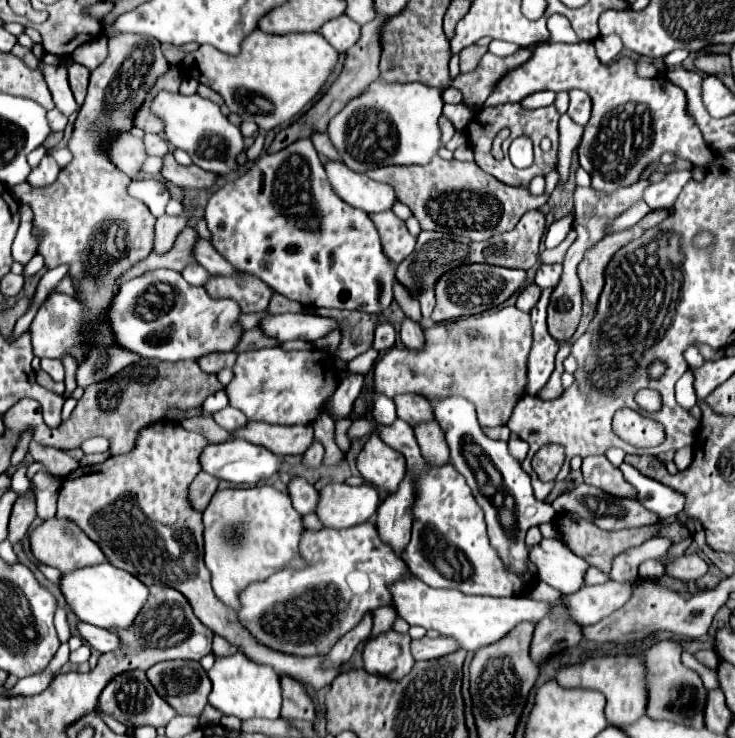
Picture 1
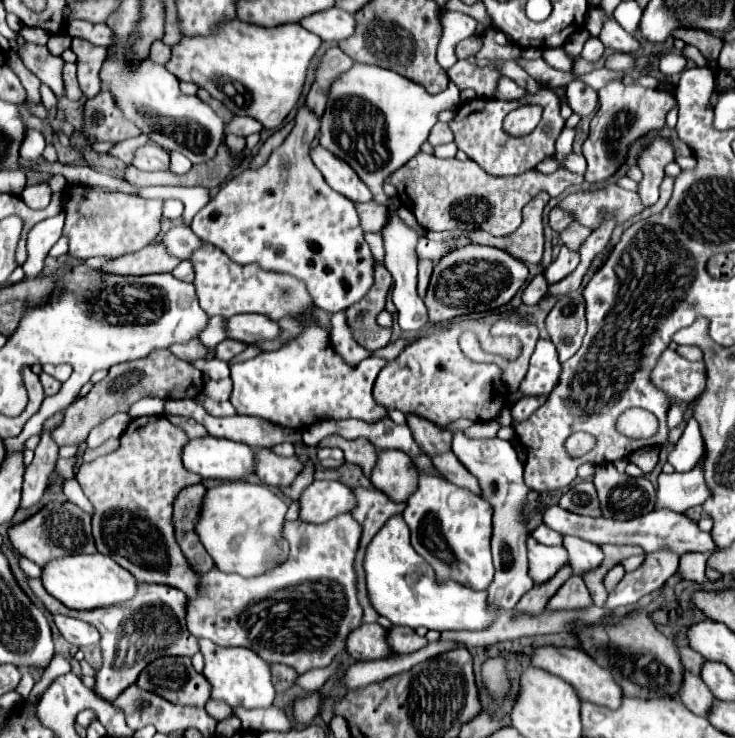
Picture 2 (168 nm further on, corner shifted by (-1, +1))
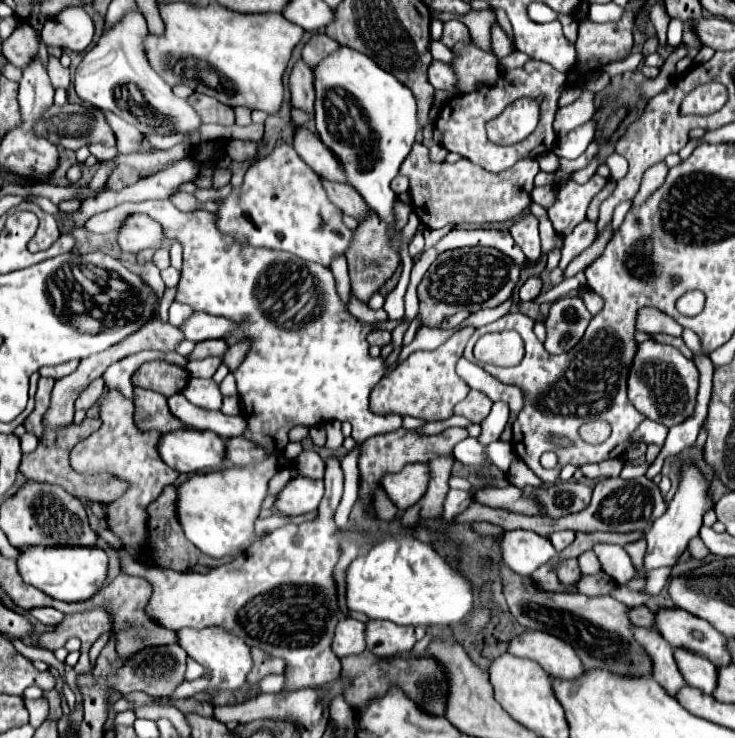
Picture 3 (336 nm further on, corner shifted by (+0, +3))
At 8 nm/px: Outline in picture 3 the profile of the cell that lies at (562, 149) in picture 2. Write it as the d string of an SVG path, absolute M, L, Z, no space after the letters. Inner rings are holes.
M581 91L581 97L567 105L561 107L555 115L555 133L561 137L569 133L573 127L579 127L581 123L587 123L595 113L595 93L591 91Z

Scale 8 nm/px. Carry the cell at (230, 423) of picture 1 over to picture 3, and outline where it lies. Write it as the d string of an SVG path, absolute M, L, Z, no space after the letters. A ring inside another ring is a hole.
M189 379L187 389L183 389L183 395L197 407L221 409L223 395L213 379Z

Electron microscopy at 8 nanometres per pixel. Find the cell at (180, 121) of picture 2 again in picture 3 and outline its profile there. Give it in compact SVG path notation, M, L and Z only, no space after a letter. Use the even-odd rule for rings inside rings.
M129 13L83 57L75 71L75 91L85 103L119 115L141 133L189 133L201 125L201 119L187 99L175 97L171 87L151 69L143 53L145 35L145 19L139 13Z

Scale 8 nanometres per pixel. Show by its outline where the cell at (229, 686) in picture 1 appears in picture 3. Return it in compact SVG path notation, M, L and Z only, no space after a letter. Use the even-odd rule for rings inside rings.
M207 627L207 629L179 629L175 631L179 645L187 651L187 655L191 659L195 659L197 663L209 667L209 677L207 679L199 679L199 681L191 681L191 683L181 683L173 695L169 695L169 699L185 699L191 697L199 691L207 691L207 689L241 689L245 687L245 677L251 671L251 653L247 643L241 637L235 637L235 633L231 633L229 629L223 627Z

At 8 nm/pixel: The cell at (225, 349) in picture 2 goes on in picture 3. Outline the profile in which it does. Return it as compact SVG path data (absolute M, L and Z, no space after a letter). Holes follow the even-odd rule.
M207 339L195 345L195 349L187 355L187 359L205 359L209 355L217 355L223 357L223 353L227 351L227 343L223 339Z

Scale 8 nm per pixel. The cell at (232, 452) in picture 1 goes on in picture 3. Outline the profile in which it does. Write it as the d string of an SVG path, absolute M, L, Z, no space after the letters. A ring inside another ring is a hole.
M177 429L159 439L159 455L179 473L201 473L219 467L225 457L225 441L199 429Z

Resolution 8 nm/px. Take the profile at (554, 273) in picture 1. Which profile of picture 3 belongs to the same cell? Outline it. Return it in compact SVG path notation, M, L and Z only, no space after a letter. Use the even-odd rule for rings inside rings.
M589 219L581 221L581 223L573 229L573 233L563 239L565 245L563 245L563 251L561 251L559 269L563 271L563 269L567 267L567 263L569 263L575 255L579 255L579 253L585 251L587 247L591 247L595 239L597 239L597 223L595 223L595 221L589 221Z

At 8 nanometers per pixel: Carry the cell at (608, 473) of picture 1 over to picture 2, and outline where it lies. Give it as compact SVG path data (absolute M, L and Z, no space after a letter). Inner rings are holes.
M612 463L596 465L594 485L598 489L602 515L608 519L628 521L654 509L654 485L646 477L634 479L618 473Z

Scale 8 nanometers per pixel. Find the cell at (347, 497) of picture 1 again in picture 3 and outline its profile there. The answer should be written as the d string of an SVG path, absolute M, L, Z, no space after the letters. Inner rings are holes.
M293 477L275 499L275 509L281 515L301 515L307 511L315 511L323 497L323 481L313 481L307 477Z

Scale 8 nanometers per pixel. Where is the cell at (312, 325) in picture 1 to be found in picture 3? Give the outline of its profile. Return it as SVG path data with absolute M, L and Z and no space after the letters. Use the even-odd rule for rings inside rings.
M195 311L185 321L185 325L179 327L179 329L181 329L185 339L199 343L199 341L205 341L205 339L223 339L231 329L235 329L235 323L231 323L225 317L215 317L215 315L209 315L209 313Z

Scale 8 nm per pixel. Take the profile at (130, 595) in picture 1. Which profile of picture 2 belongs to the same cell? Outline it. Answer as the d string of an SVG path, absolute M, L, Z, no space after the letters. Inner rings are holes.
M94 553L94 555L70 555L60 557L48 563L42 569L42 583L44 589L64 603L68 609L76 611L90 611L96 607L108 607L116 603L124 603L132 599L138 591L138 583L130 571L116 565L108 555Z

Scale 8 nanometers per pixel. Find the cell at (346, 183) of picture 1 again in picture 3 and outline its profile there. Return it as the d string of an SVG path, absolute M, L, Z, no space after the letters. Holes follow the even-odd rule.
M293 127L293 147L295 147L297 155L319 177L327 177L329 181L345 183L345 175L343 175L343 169L341 169L337 157L323 145L323 141L319 141L319 137L315 133L311 133L309 129Z

